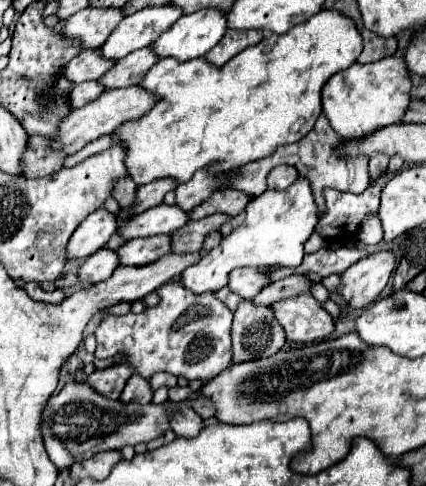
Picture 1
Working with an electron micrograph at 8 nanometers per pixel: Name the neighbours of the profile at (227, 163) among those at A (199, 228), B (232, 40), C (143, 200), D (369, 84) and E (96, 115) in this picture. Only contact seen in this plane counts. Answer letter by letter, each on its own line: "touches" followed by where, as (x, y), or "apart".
A: apart
B: touches (234, 56)
C: touches (161, 178)
D: touches (327, 81)
E: touches (145, 113)

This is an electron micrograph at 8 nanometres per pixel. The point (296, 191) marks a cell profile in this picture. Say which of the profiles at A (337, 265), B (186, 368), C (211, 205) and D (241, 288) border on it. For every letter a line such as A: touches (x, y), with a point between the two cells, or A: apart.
A: touches (294, 266)
B: touches (196, 293)
C: touches (247, 205)
D: touches (236, 268)

